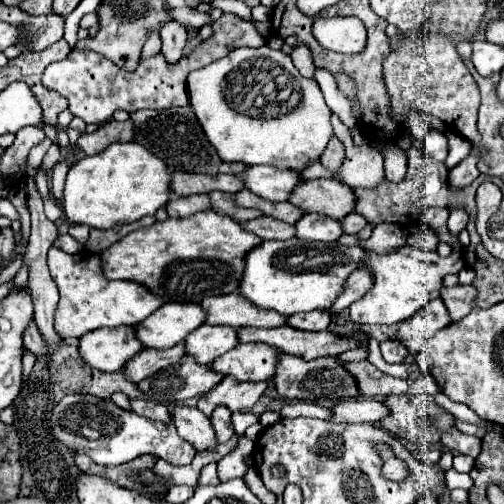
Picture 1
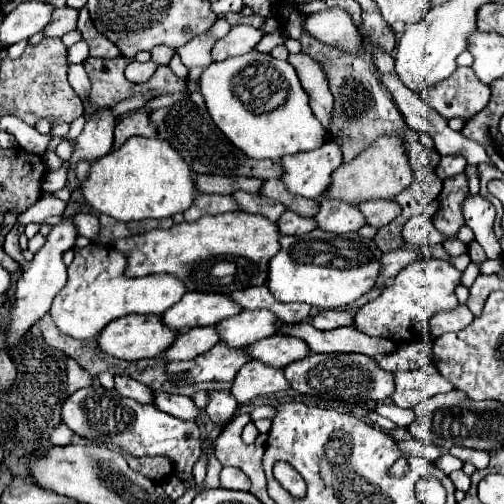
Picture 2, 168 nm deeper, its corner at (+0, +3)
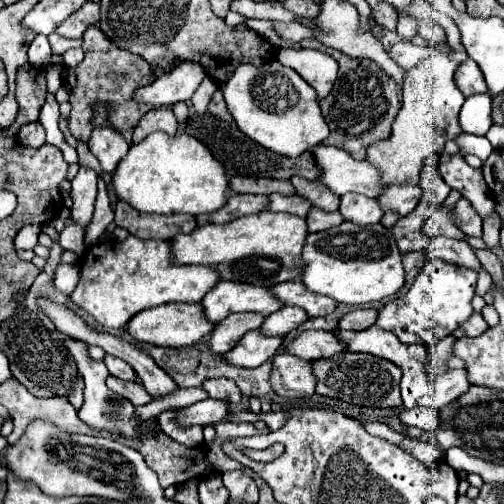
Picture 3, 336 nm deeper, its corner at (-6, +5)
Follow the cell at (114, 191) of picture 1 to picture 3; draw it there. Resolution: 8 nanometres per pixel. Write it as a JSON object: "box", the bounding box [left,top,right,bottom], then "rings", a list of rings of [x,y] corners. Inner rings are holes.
{"box":[112,133,228,213],"rings":[[[152,133],[130,147],[112,177],[116,195],[142,213],[214,213],[228,201],[228,175],[212,151],[188,133]]]}

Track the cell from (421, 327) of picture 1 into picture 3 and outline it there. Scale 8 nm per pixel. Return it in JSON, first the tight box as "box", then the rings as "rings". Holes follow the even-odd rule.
{"box":[460,313,488,337],"rings":[[[474,313],[462,327],[460,331],[466,335],[466,337],[478,337],[480,333],[484,333],[488,329],[488,323],[484,321],[482,313]]]}

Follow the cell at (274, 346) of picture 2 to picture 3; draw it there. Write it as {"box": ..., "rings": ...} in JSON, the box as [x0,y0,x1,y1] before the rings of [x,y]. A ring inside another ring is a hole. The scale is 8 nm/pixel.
{"box":[288,331,344,361],"rings":[[[304,331],[294,339],[294,343],[288,345],[288,353],[308,361],[334,357],[344,351],[344,343],[336,337],[334,331]]]}

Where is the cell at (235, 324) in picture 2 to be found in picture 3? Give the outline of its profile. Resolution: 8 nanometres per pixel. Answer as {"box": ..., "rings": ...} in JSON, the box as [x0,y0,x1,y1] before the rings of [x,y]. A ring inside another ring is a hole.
{"box":[260,307,308,335],"rings":[[[282,307],[280,311],[272,313],[266,317],[266,321],[262,323],[260,331],[266,335],[288,335],[292,329],[300,327],[304,321],[308,321],[308,313],[304,313],[304,309],[300,307]]]}

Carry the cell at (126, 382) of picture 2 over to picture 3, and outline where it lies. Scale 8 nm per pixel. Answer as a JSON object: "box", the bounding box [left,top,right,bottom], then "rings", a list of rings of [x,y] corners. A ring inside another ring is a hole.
{"box":[104,355,136,381],"rings":[[[104,355],[104,363],[106,363],[110,375],[114,375],[118,379],[124,379],[124,381],[136,381],[136,373],[134,373],[134,369],[126,361],[116,359],[112,355]]]}

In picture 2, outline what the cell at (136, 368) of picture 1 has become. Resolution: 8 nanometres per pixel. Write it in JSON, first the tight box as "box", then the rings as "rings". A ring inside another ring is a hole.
{"box":[162,327,218,361],"rings":[[[194,327],[190,331],[178,333],[174,343],[162,353],[164,361],[188,361],[204,351],[212,349],[218,343],[214,327]]]}

